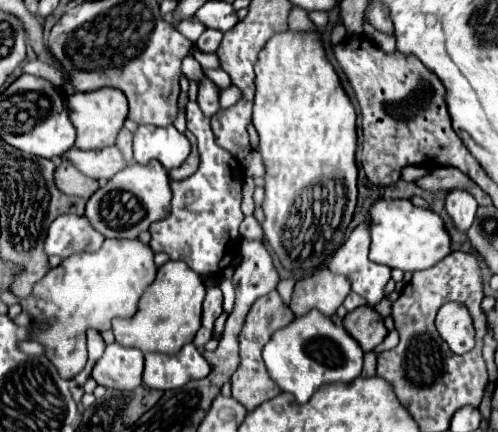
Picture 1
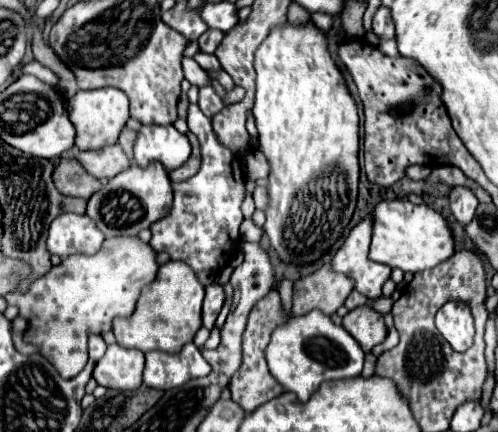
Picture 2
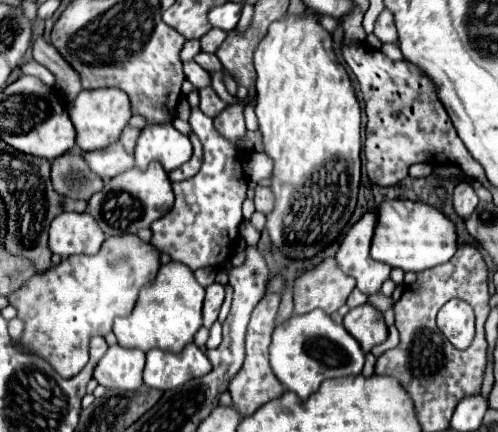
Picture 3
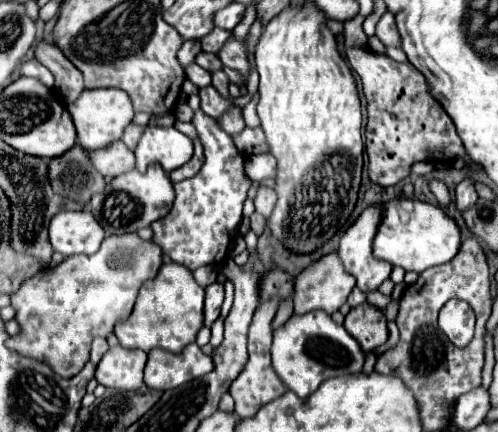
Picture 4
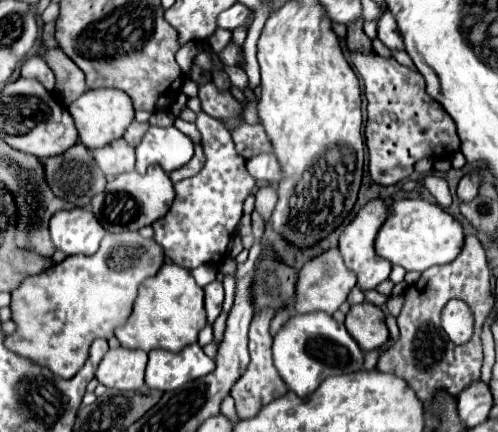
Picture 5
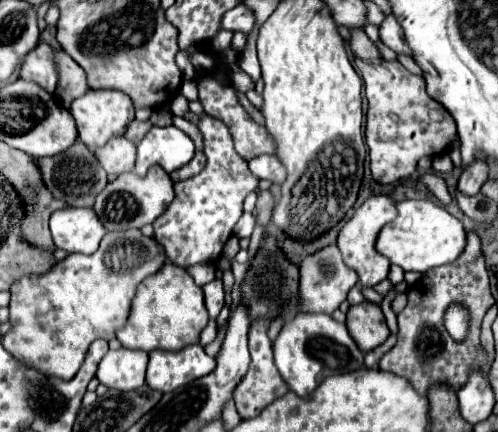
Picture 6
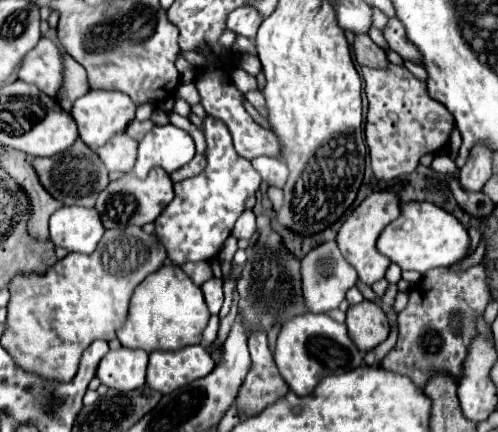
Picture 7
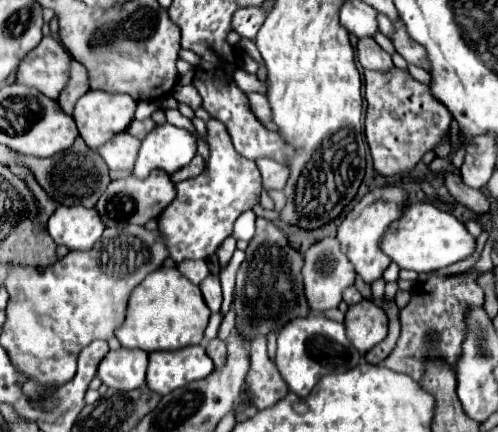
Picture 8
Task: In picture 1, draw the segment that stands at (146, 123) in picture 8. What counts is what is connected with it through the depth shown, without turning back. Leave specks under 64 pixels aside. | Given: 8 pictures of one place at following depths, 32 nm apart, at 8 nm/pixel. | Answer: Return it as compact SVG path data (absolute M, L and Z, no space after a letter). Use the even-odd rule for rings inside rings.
M122 128L122 130L118 132L116 146L118 146L118 150L122 152L124 160L130 164L130 162L132 162L132 132L128 132L126 128Z

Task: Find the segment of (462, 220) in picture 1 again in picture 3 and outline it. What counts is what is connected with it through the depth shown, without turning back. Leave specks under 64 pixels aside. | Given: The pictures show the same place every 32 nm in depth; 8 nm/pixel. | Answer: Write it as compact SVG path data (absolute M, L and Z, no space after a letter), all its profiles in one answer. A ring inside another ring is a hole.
M460 182L452 194L452 206L454 206L454 212L458 214L458 218L462 218L466 222L472 216L472 212L476 210L476 204L478 204L478 196L474 194L472 186L466 182Z

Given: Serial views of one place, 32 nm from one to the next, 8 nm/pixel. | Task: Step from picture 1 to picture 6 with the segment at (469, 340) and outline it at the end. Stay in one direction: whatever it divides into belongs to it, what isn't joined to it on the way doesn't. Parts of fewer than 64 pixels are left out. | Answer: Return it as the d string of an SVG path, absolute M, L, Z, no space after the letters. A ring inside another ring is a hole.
M450 304L444 314L444 326L456 342L462 342L468 336L468 324L470 324L468 308L464 308L462 304Z

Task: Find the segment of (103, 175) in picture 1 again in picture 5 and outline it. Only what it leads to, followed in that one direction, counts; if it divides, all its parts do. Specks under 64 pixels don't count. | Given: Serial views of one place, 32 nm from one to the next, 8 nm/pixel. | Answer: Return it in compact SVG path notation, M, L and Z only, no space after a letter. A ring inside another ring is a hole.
M122 138L114 140L112 144L94 150L94 162L108 178L114 178L134 170L134 148L128 146Z

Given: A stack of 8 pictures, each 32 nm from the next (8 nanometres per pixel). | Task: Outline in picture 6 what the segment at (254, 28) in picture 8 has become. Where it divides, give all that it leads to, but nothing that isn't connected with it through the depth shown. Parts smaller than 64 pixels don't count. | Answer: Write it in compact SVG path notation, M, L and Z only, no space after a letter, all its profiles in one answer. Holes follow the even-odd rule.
M238 4L232 10L224 12L222 28L232 30L232 32L240 30L244 34L250 34L250 30L254 28L254 12L250 8L246 8L244 4Z

